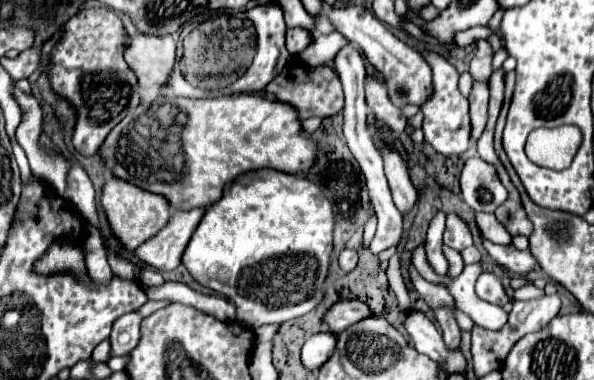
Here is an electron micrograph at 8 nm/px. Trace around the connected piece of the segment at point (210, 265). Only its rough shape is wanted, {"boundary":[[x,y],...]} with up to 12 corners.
{"boundary":[[237,176],[185,248],[247,328],[325,296],[335,214],[311,180]]}

